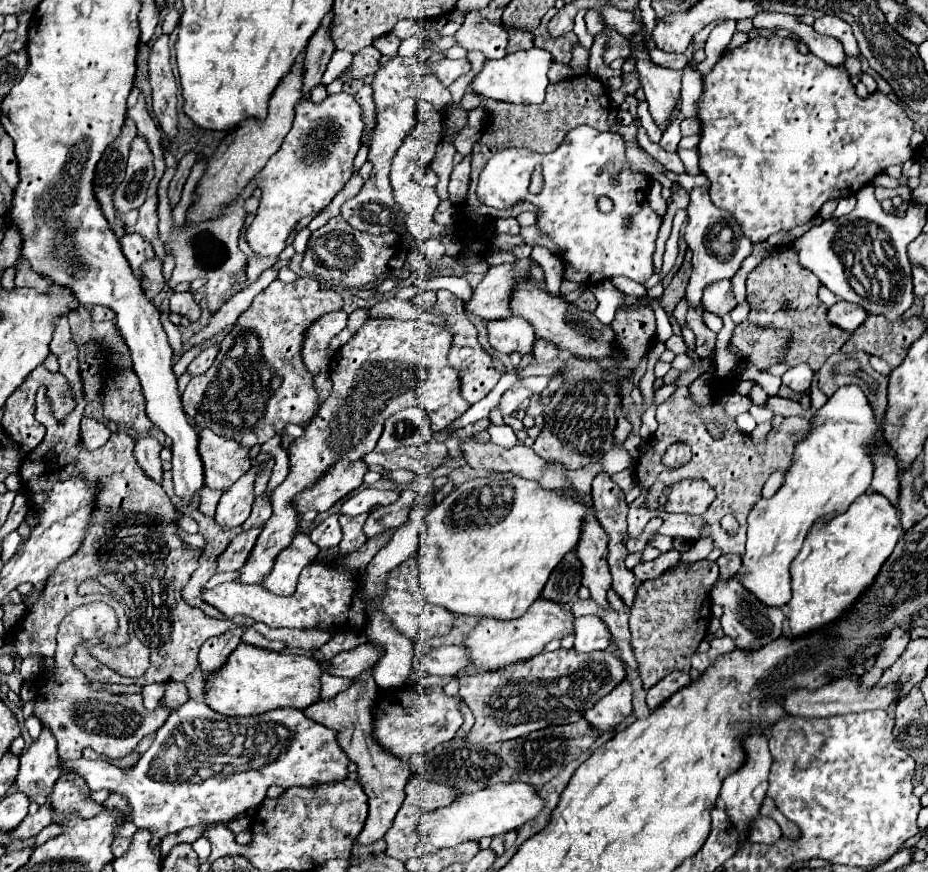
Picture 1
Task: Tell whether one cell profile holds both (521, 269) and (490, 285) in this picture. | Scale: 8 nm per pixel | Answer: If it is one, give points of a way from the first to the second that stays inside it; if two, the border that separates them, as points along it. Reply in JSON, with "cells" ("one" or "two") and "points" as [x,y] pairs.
{"cells":"one","points":[[505,278]]}

